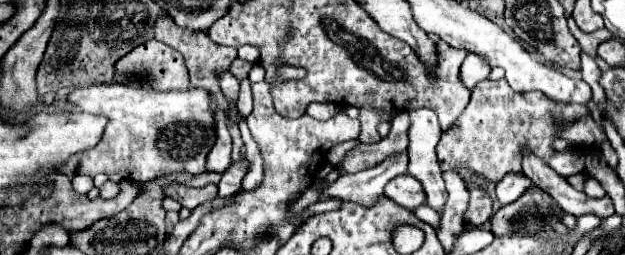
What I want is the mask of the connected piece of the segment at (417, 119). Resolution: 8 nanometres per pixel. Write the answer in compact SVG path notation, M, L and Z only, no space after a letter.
M412 109L410 111L410 129L408 129L408 139L410 139L410 145L408 145L408 175L416 177L424 191L426 191L426 197L428 197L428 205L434 209L434 211L442 211L444 205L446 205L446 199L448 199L448 193L446 193L446 187L444 187L444 179L442 179L442 171L440 171L440 163L436 159L436 143L440 141L440 135L442 135L442 129L440 129L440 123L438 123L438 117L434 111L430 109Z

